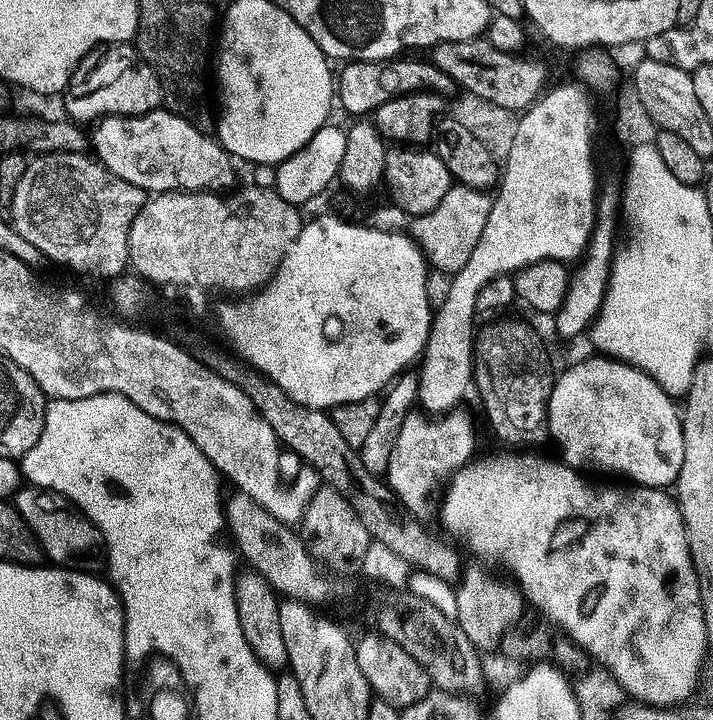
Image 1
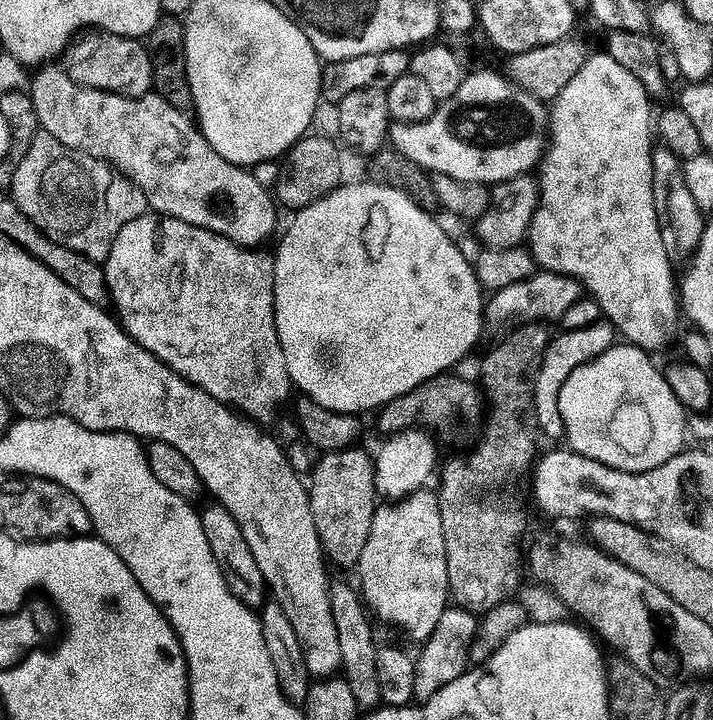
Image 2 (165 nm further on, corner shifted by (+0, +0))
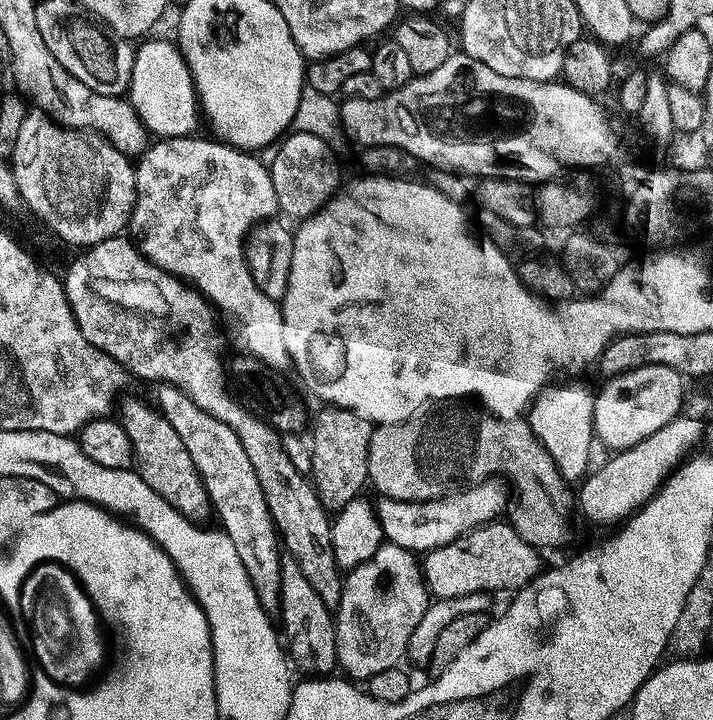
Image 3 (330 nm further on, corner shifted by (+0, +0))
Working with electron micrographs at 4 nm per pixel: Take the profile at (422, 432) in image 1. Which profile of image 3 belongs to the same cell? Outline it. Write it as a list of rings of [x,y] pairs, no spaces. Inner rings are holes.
[[[385,542],[374,559],[351,569],[344,580],[340,606],[335,613],[338,642],[336,663],[339,671],[349,681],[367,682],[382,674],[382,670],[401,667],[408,655],[410,638],[414,638],[414,630],[418,630],[418,622],[422,622],[428,607],[430,593],[428,585],[424,582],[424,570],[418,563],[417,553],[407,552],[402,550],[402,546]]]

